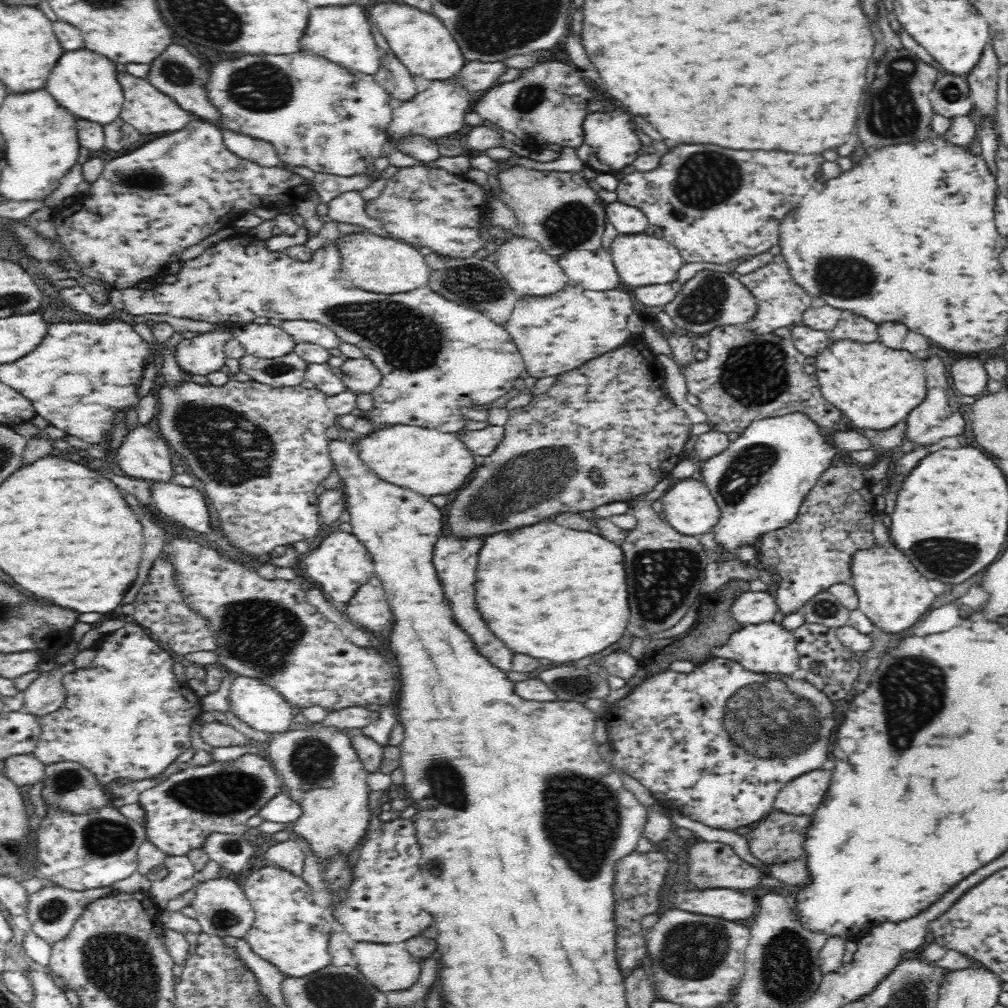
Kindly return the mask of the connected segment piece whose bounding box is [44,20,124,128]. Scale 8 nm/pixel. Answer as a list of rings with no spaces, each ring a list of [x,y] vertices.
[[[57,20],[53,22],[53,31],[66,54],[62,55],[60,62],[55,64],[54,70],[49,74],[44,88],[48,91],[48,95],[75,118],[94,122],[103,128],[112,122],[116,122],[120,118],[122,104],[124,104],[122,89],[116,80],[118,73],[116,64],[110,62],[106,57],[92,54],[85,48],[82,50],[84,42],[82,42],[80,30],[76,30],[74,26]]]

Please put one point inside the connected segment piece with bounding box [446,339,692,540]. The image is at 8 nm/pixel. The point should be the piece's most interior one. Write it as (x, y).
(612, 413)

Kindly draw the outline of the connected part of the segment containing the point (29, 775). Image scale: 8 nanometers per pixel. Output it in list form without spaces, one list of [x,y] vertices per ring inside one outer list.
[[[30,753],[7,758],[5,769],[6,777],[16,786],[27,790],[28,787],[43,780],[45,764]]]

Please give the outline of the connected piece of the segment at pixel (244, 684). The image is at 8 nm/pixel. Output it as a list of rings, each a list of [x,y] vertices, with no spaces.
[[[239,675],[233,680],[230,693],[230,710],[248,726],[265,733],[281,733],[290,728],[297,710],[284,695],[259,678]]]

